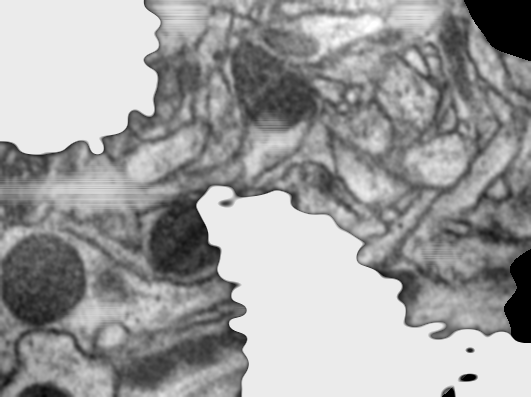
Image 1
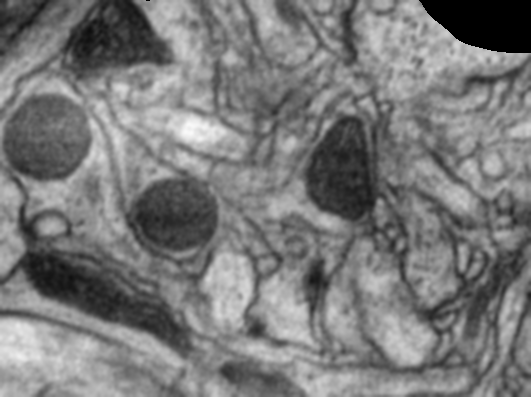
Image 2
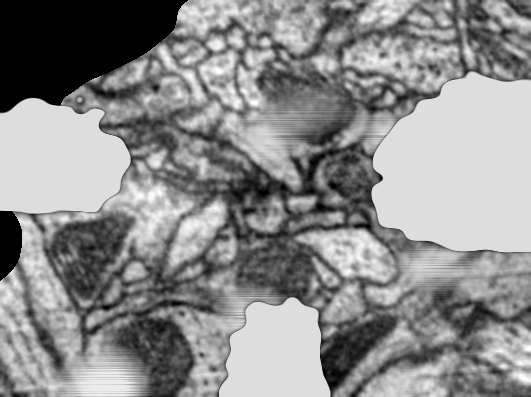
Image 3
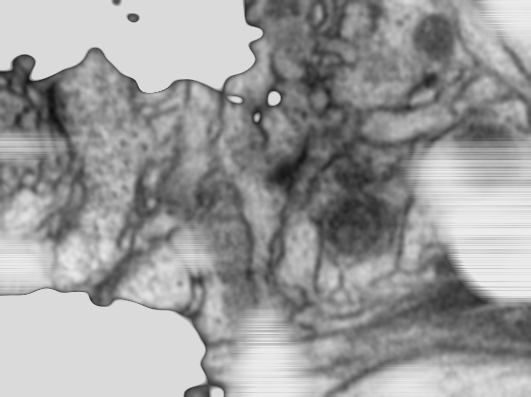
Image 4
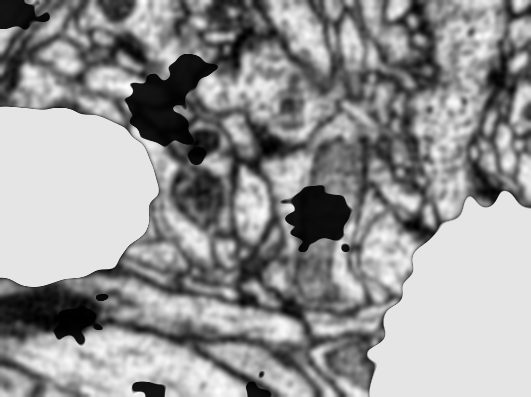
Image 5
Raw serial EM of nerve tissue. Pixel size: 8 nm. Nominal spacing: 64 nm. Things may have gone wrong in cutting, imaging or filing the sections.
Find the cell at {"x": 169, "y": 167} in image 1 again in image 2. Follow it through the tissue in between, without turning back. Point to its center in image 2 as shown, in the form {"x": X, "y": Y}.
{"x": 199, "y": 133}

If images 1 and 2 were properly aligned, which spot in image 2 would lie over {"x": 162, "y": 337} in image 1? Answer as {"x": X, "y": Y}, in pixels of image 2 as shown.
{"x": 88, "y": 264}

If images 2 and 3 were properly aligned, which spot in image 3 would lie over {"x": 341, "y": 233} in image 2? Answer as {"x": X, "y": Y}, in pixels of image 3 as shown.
{"x": 360, "y": 133}

